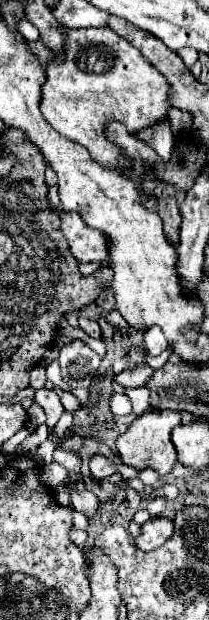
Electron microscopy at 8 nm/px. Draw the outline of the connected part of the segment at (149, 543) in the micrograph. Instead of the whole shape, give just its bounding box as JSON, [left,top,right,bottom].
[135,517,173,551]

